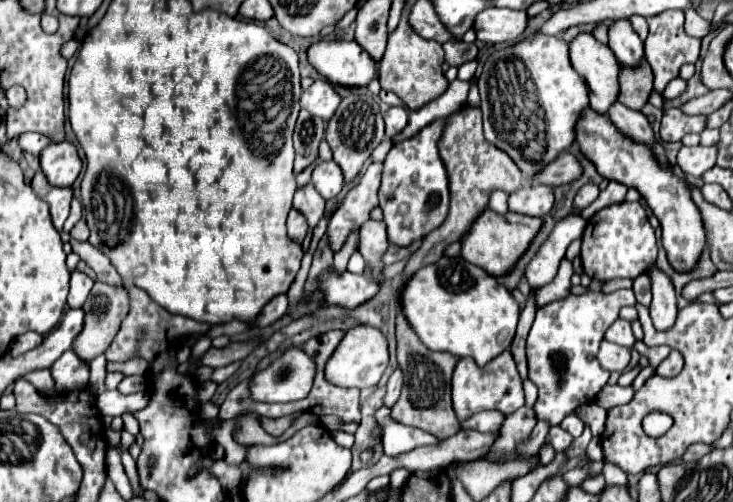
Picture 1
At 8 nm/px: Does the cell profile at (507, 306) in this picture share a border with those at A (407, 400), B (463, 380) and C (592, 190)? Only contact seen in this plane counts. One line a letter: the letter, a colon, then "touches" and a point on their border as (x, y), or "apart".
A: touches (419, 336)
B: touches (487, 362)
C: apart

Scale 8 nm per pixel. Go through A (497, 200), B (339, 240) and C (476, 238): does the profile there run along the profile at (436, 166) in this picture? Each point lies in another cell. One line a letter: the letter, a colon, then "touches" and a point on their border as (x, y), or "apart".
A: apart
B: touches (380, 183)
C: apart

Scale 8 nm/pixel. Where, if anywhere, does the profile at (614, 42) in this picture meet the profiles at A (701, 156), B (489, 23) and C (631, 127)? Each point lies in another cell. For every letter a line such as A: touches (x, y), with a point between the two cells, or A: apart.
A: apart
B: apart
C: apart

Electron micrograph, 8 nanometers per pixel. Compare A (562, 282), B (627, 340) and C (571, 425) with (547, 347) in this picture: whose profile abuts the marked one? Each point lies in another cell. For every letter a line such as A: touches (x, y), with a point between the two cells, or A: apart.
A: touches (555, 300)
B: touches (608, 327)
C: touches (565, 416)

